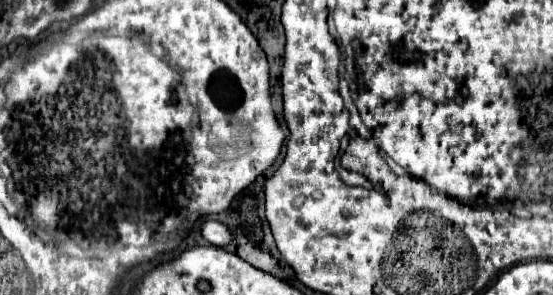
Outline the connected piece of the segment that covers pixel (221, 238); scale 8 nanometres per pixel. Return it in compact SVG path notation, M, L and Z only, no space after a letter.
M206 220L200 228L200 234L204 240L208 240L214 246L224 246L230 242L230 234L222 222L216 220Z

